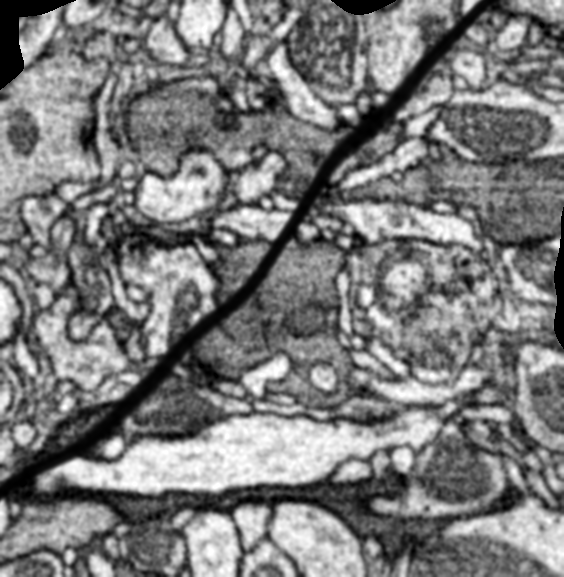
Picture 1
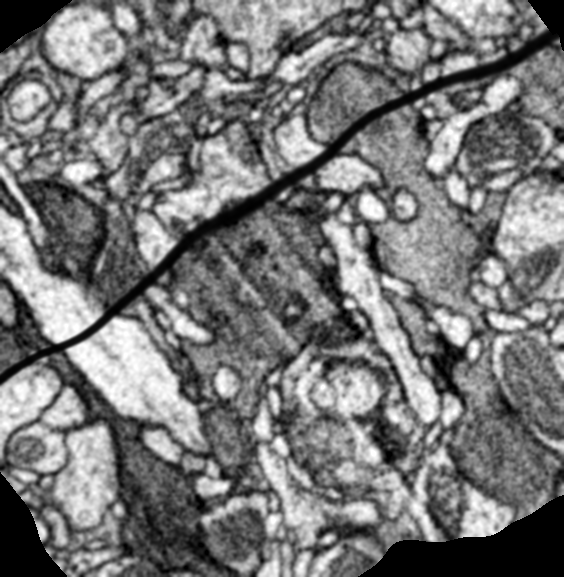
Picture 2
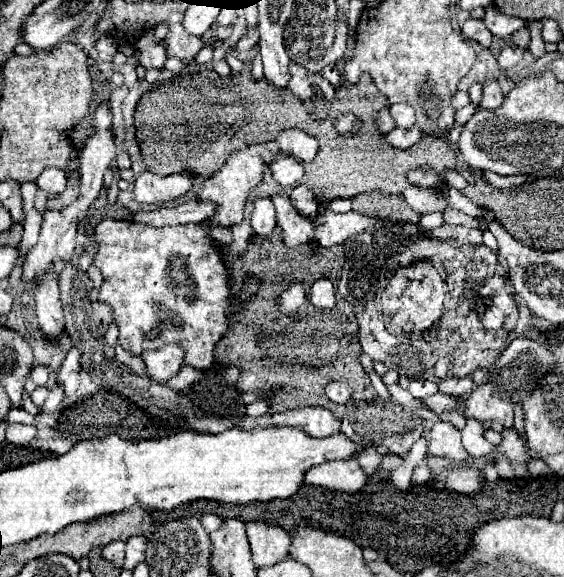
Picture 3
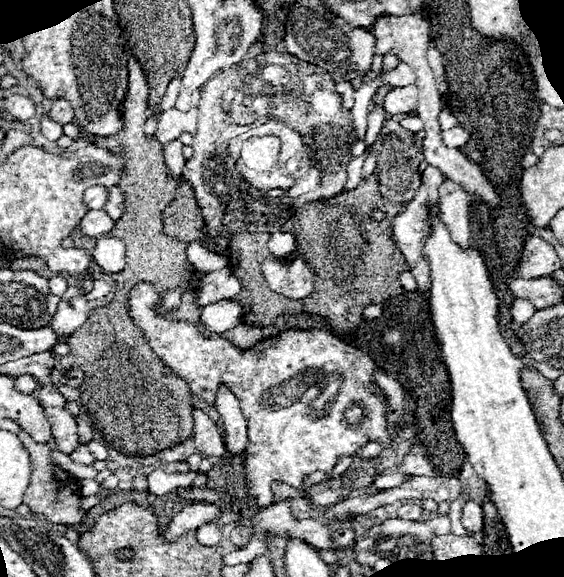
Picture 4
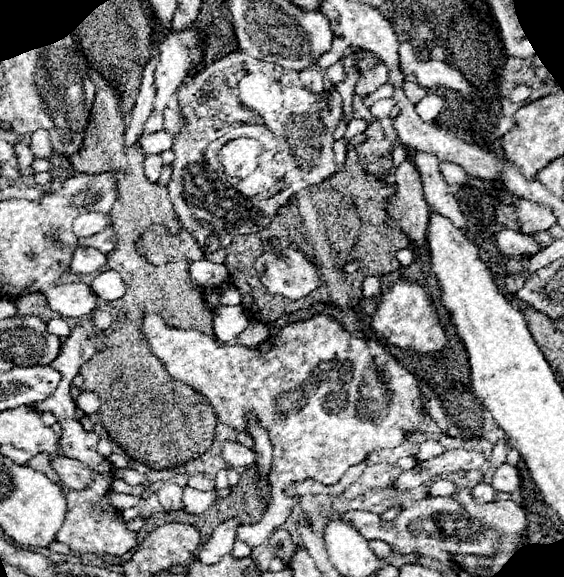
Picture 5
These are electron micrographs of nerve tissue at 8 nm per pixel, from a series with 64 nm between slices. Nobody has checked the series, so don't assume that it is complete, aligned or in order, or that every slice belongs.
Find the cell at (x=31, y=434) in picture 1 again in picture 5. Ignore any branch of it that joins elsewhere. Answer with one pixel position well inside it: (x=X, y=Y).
(x=506, y=478)

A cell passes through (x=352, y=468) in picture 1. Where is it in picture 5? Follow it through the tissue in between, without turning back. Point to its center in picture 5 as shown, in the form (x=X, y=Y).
(x=440, y=200)

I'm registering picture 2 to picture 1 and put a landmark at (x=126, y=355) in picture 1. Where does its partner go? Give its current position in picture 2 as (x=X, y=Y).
(x=146, y=191)

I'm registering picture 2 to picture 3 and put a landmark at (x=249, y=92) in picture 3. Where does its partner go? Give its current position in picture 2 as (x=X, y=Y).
(x=413, y=132)

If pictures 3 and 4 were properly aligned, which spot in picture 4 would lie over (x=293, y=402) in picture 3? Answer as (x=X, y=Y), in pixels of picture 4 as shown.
(x=392, y=258)

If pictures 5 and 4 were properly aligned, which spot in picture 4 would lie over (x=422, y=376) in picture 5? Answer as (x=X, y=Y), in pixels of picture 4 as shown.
(x=406, y=397)

